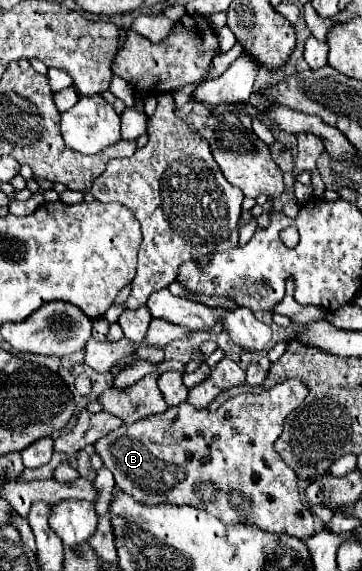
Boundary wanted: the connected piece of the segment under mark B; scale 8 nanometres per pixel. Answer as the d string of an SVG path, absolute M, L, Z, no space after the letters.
M287 378L269 390L233 396L223 402L217 412L209 412L207 408L197 410L189 402L181 402L163 414L151 414L149 418L141 418L141 422L133 422L109 432L95 442L95 450L105 468L113 472L117 488L131 494L143 504L155 506L173 502L177 506L197 506L217 516L225 524L253 522L263 530L287 532L305 540L313 534L315 528L313 514L303 506L299 498L297 474L285 466L285 462L281 462L281 456L273 450L273 444L281 436L289 412L301 406L307 394L309 388L301 378Z

